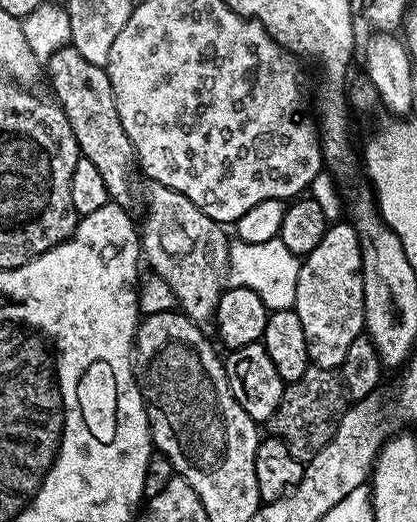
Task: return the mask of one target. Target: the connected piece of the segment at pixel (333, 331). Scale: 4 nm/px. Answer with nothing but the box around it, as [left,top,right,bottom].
[294,223,366,370]

